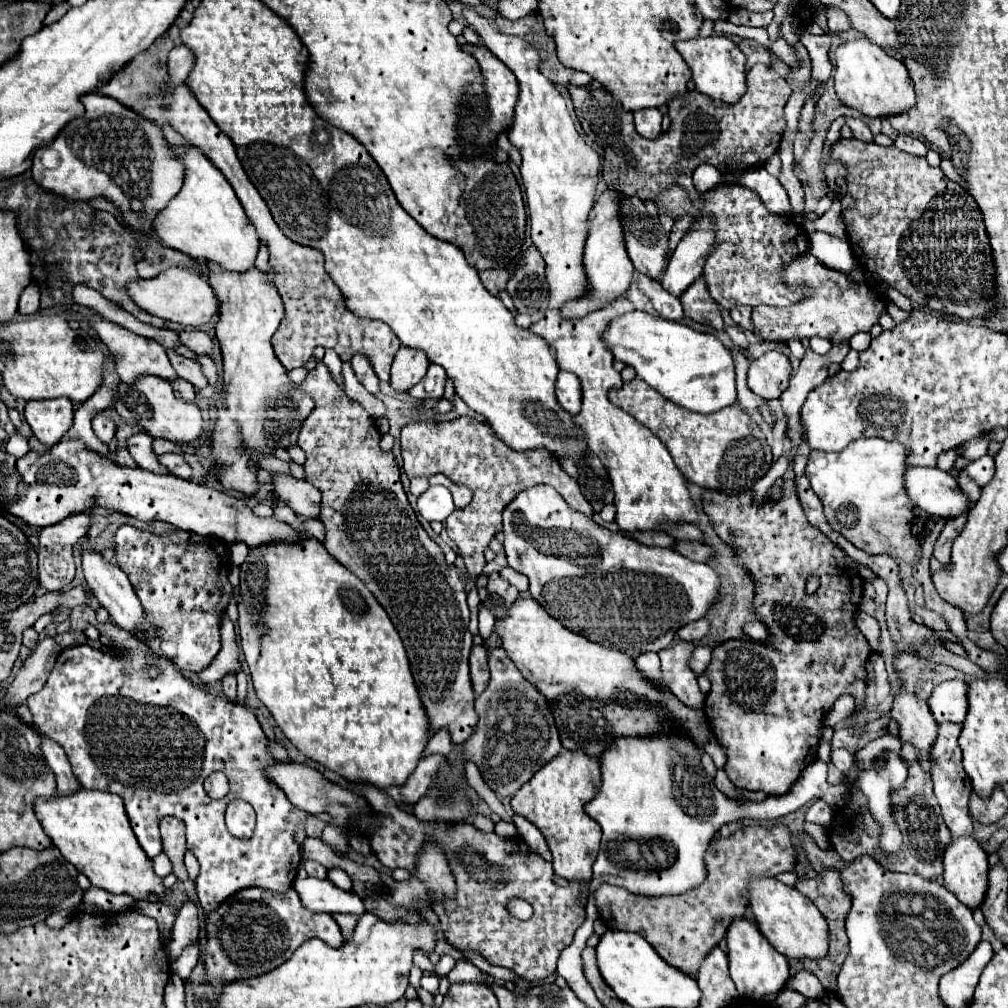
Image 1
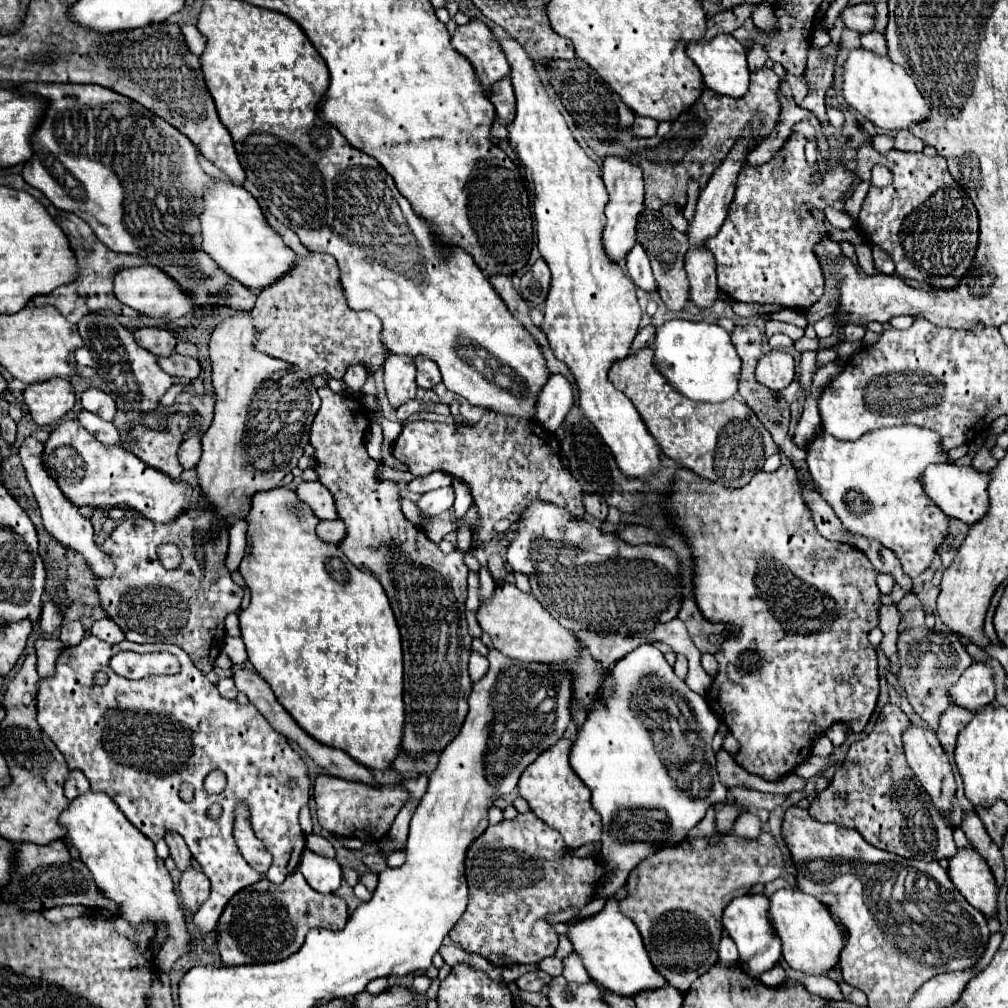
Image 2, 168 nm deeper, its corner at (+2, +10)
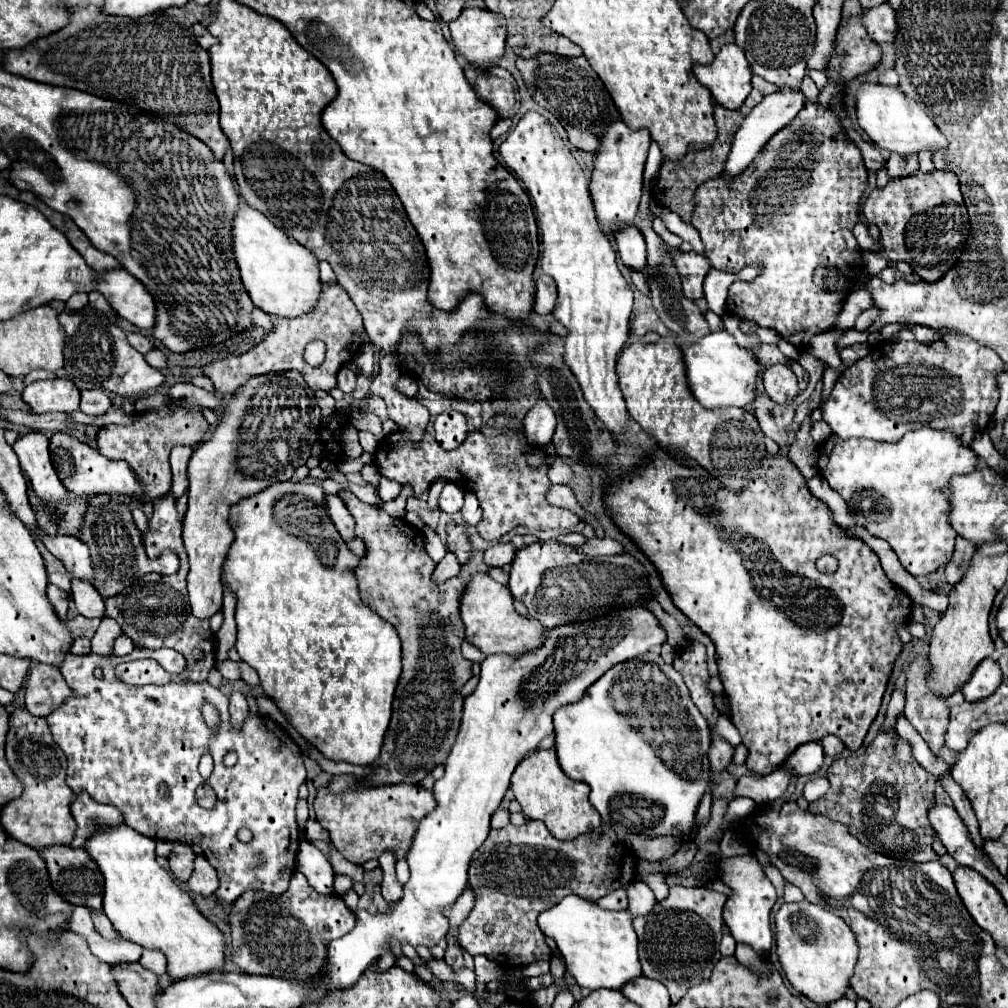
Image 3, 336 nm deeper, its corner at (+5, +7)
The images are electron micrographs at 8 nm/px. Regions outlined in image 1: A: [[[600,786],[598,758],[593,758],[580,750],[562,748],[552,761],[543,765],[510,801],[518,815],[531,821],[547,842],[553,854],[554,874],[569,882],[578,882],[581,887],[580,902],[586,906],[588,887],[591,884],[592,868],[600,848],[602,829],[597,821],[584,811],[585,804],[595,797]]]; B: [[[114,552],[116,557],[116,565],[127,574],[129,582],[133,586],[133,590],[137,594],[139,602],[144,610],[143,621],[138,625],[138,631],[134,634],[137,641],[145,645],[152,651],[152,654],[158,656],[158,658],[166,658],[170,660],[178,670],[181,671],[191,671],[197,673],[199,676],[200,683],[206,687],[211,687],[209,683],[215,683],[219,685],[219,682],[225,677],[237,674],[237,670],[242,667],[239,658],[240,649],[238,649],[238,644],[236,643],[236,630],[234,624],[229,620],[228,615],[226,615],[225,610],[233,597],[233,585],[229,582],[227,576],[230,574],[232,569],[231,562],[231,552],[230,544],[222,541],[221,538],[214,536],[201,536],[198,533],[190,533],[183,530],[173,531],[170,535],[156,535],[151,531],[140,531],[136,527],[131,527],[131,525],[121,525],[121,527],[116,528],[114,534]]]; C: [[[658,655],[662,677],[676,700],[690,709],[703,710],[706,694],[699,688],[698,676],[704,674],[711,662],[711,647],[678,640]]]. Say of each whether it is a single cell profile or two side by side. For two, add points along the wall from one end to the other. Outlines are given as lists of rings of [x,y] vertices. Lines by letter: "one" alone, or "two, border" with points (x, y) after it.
A: one
B: two, border (224, 613), (219, 623), (220, 648), (212, 661), (198, 674)
C: two, border (696, 643), (690, 652), (687, 666), (697, 676)

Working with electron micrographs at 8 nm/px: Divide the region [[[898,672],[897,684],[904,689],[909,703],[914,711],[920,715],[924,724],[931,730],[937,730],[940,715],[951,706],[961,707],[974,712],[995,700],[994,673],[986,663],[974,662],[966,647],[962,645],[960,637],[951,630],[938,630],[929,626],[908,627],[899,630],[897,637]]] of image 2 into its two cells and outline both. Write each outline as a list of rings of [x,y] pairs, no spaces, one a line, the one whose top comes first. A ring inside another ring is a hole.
[[[926,625],[899,630],[896,646],[899,664],[897,684],[904,689],[905,697],[924,724],[931,730],[937,730],[940,715],[952,706],[948,687],[959,680],[974,659],[957,634]]]
[[[973,662],[969,668],[963,671],[959,680],[948,687],[948,695],[952,706],[961,707],[974,712],[995,700],[994,673],[986,663]]]

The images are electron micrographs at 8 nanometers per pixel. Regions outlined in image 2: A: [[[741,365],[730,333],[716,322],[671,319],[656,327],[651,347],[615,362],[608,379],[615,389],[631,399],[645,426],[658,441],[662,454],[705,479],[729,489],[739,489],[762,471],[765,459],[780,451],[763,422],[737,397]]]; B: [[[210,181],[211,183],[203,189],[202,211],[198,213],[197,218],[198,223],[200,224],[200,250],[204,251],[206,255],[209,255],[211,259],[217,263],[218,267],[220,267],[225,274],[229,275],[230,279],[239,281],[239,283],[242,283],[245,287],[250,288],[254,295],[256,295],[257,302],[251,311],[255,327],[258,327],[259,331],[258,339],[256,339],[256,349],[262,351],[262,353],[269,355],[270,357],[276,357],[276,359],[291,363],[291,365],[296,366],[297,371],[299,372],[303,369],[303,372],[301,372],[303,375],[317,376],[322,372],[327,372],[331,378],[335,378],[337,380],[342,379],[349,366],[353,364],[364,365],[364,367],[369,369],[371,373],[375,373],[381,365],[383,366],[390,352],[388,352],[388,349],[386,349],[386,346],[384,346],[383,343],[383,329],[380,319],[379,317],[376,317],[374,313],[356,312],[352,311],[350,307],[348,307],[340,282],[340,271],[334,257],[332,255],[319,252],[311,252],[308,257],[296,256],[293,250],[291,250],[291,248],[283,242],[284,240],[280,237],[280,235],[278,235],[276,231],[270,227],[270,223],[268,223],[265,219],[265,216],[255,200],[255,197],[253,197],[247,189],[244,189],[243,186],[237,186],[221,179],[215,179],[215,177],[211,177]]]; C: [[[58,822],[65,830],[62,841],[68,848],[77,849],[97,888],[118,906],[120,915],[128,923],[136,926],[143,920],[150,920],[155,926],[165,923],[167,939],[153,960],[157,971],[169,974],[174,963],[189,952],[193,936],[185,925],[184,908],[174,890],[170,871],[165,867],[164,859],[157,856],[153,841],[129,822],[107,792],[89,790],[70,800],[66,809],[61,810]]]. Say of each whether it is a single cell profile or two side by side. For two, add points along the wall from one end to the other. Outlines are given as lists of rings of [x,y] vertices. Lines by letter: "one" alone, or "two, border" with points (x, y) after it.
A: two, border (651, 347), (653, 365), (678, 392), (691, 400), (718, 403), (727, 398), (736, 397)
B: two, border (296, 256), (290, 267), (277, 279), (269, 285), (252, 290)
C: one

